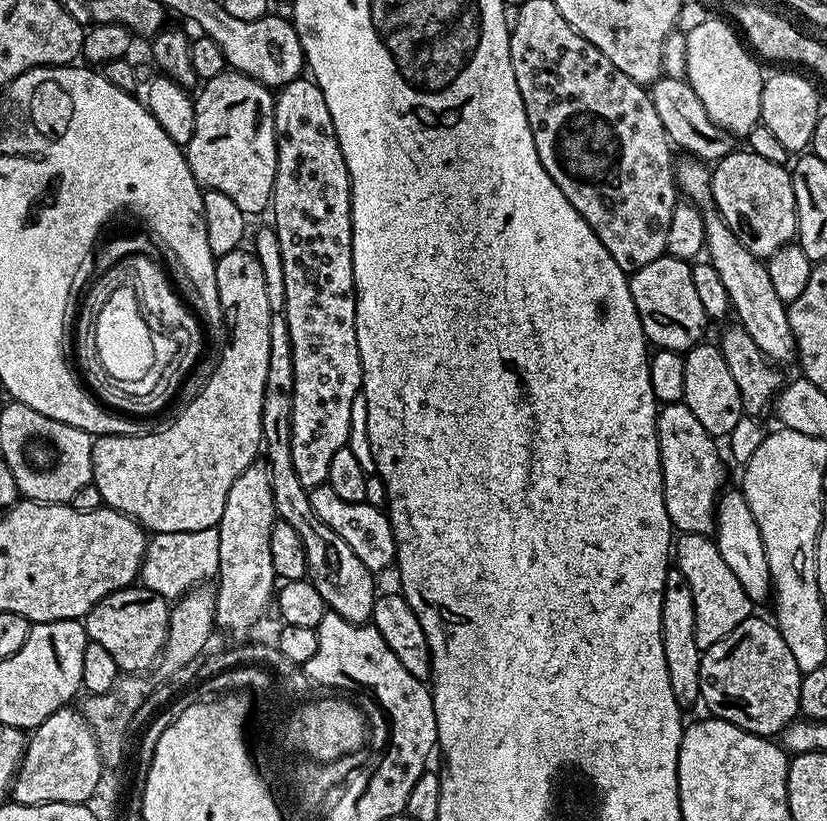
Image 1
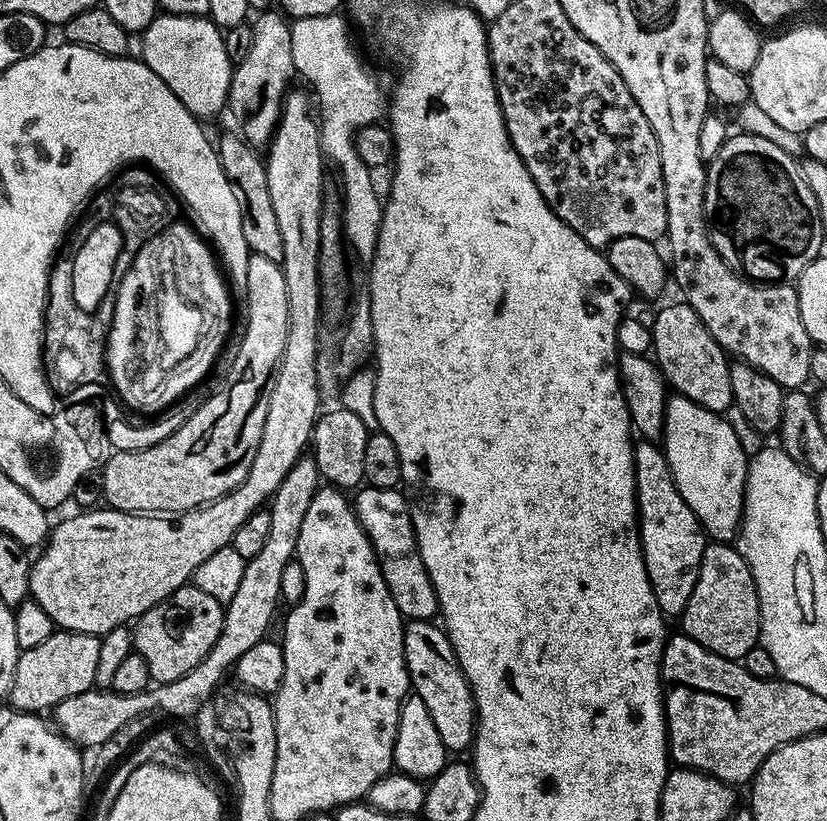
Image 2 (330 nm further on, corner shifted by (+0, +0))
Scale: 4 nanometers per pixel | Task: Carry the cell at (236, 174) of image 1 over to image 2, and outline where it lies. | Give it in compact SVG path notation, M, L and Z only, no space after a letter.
M264 10L257 16L260 17L251 21L254 42L250 42L250 54L246 54L246 58L232 69L226 108L236 119L235 127L240 136L253 146L264 146L276 132L280 108L290 91L288 83L294 80L296 67L290 54L291 23L276 10Z

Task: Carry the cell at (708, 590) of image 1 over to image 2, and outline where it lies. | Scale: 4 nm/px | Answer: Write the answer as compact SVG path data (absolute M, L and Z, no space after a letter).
M728 542L705 543L698 582L694 582L694 594L690 594L690 602L686 602L682 623L683 635L727 660L743 661L744 655L757 647L760 639L760 599L739 547Z

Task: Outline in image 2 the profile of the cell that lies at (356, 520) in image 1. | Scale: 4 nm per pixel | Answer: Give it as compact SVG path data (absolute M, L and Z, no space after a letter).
M364 486L355 493L354 507L362 530L366 530L370 538L382 578L386 578L386 586L400 615L408 620L432 620L439 613L440 603L430 582L430 574L426 574L426 566L422 566L407 495L400 488Z

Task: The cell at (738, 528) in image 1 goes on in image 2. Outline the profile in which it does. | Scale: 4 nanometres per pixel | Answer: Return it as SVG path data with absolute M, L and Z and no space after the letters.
M679 394L669 395L664 415L662 447L678 486L678 494L682 494L686 506L694 510L700 527L713 541L735 541L740 531L740 520L744 516L744 483L748 480L750 457L742 450L742 442L738 442L738 434L734 434L728 419L721 413L698 406L698 402L690 402L690 398Z

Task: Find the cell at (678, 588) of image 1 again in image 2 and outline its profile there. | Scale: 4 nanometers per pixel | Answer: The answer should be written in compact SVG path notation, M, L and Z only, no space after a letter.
M637 443L632 449L632 461L640 548L644 551L646 574L661 612L668 618L680 618L686 610L686 602L690 602L690 594L694 594L694 582L698 582L706 533L700 527L694 510L690 510L682 494L678 494L678 486L659 443Z

